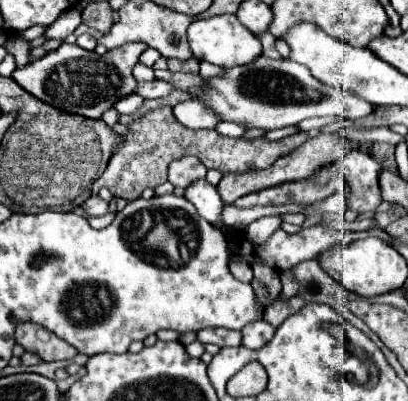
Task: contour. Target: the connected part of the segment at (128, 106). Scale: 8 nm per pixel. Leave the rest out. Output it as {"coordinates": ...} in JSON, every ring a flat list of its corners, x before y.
{"coordinates":[[131,93,131,95,125,95,123,99,119,99,119,103,115,103,115,109,117,109,119,113,129,115,129,113,135,113,135,111,141,107,141,103,143,103,143,99,141,99,139,95]]}

